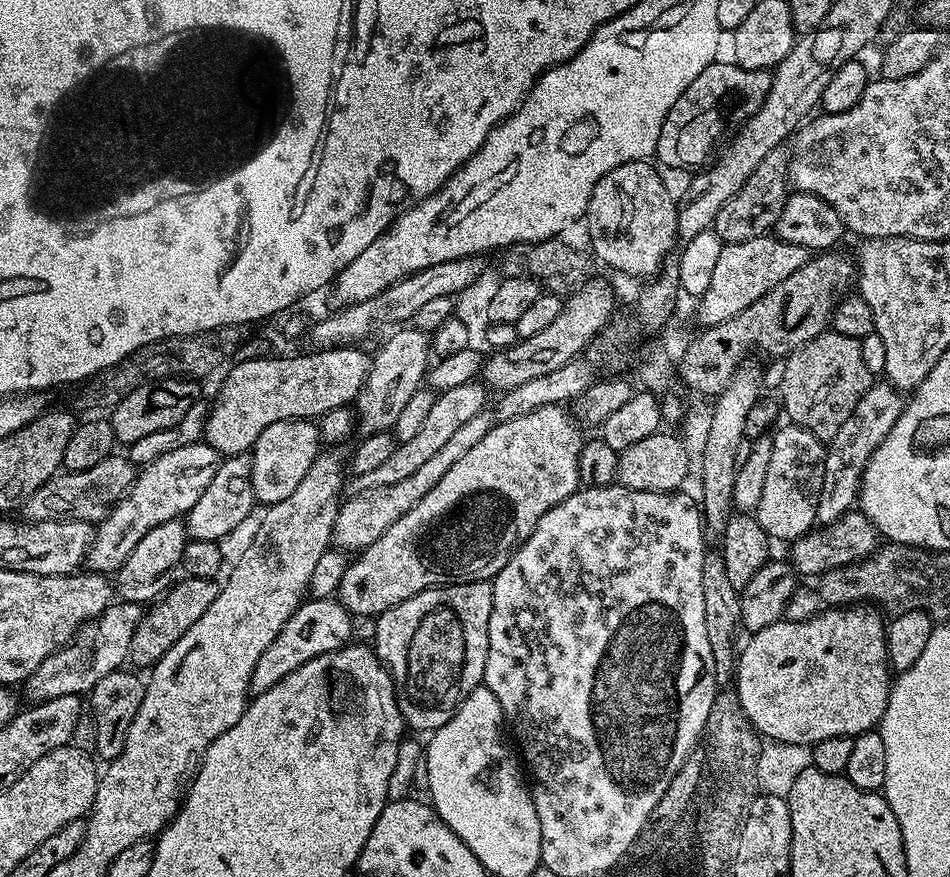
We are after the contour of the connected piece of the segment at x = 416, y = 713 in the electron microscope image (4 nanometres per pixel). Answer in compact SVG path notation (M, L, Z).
M479 580L427 588L375 617L374 651L392 676L400 695L400 713L411 731L435 732L475 688L481 687L491 613L492 585Z

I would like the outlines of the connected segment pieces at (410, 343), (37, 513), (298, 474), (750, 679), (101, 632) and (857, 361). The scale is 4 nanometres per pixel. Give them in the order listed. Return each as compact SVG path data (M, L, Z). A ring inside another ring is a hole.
M404 326L392 334L393 336L377 350L376 356L374 352L371 357L372 365L368 377L354 401L359 427L364 428L365 433L395 429L398 414L402 414L406 402L410 402L410 398L414 398L414 394L425 383L430 367L429 333L422 332L415 326Z
M113 454L102 458L98 466L90 466L90 470L77 472L61 471L51 476L22 505L23 519L28 522L46 522L47 520L81 520L95 525L105 520L109 510L127 494L136 483L137 465L128 461L127 455Z
M311 419L279 420L274 426L266 426L258 434L256 443L250 449L252 461L252 489L261 505L277 504L298 487L298 482L306 478L306 470L314 466L316 457L322 451L320 429Z
M871 603L849 604L847 606L832 606L822 610L817 616L809 620L794 622L793 620L779 620L774 626L766 626L766 630L758 630L751 633L748 645L739 649L739 660L737 662L734 689L745 718L753 725L761 737L769 741L786 744L800 744L811 746L822 742L822 738L834 738L835 736L860 736L863 732L871 732L879 725L886 710L888 701L888 689L890 687L890 665L888 663L888 651L886 650L886 638L884 630L886 627L885 617L879 607Z
M109 604L102 615L78 629L70 644L50 654L50 658L46 658L46 662L42 662L42 666L38 666L38 670L23 681L22 689L29 696L29 701L53 700L63 696L83 697L91 693L92 687L102 682L106 674L121 671L129 663L134 630L138 630L138 622L144 613L145 609L139 604Z
M831 330L791 352L783 364L778 393L783 415L825 442L832 441L834 434L842 430L842 422L850 418L862 394L874 383L870 370L866 370L866 362L862 362L860 342Z

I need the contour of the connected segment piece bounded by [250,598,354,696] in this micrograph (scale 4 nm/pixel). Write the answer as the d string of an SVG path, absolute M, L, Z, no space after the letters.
M305 599L304 603L294 610L292 617L284 623L278 638L274 638L274 642L270 642L270 646L266 646L266 651L258 658L258 666L254 666L250 685L251 695L260 696L266 690L270 690L270 686L282 682L286 674L294 674L294 670L310 662L310 658L318 658L322 654L330 654L343 648L353 639L352 623L352 613L339 599Z

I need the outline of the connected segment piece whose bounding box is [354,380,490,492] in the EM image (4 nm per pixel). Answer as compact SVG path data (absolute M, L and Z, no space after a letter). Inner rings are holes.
M476 380L466 382L462 386L450 386L450 390L439 393L434 406L430 406L430 410L426 413L426 418L422 418L422 430L418 430L418 434L410 438L410 442L397 443L394 454L390 454L389 460L384 465L370 470L370 474L356 476L355 491L365 492L378 486L402 482L402 478L410 478L410 474L414 474L414 470L422 467L431 456L438 454L441 446L470 418L474 418L474 414L485 411L489 407L488 395L490 395L489 389Z

